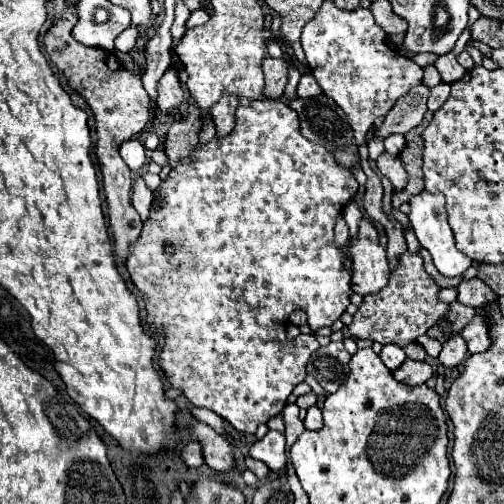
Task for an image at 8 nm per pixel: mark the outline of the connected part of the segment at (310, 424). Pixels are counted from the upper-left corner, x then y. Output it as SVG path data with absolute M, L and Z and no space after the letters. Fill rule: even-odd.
M310 407L308 413L306 413L306 419L304 419L304 427L310 429L310 431L316 431L322 427L322 413L318 407Z

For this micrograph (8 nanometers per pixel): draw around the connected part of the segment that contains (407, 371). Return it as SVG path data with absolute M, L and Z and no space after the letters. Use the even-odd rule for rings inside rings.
M406 359L402 367L394 371L394 379L406 385L422 385L432 377L432 367L426 361L412 361Z

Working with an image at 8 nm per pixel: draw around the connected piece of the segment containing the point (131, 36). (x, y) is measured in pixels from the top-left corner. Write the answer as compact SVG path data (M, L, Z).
M130 26L130 28L127 28L127 30L124 30L118 37L116 37L114 41L114 48L116 50L128 53L135 46L137 37L136 29L134 27L132 28L132 26Z

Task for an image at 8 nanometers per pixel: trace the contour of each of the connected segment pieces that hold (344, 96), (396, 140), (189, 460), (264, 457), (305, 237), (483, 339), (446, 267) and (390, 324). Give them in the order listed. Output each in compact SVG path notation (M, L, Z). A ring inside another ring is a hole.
M324 1L314 19L306 23L302 31L302 49L306 53L310 73L322 87L324 95L334 99L346 113L358 147L366 143L366 135L374 125L374 119L386 115L400 97L422 81L422 67L400 57L384 39L386 33L374 23L368 9L358 7L344 11L338 9L334 1Z
M390 135L390 139L386 139L386 141L384 141L386 151L388 151L388 153L392 153L392 155L400 155L400 151L404 149L404 143L406 143L404 135Z
M192 441L188 443L184 449L182 449L182 459L188 467L200 467L204 463L204 455L202 455L202 445L198 441Z
M268 431L260 441L250 447L250 457L268 465L270 471L280 471L286 467L286 441L284 433Z
M268 99L240 105L236 109L236 125L230 137L214 137L208 143L198 143L188 157L180 159L180 165L170 171L168 179L160 183L160 187L154 193L150 217L144 221L138 241L132 245L130 257L126 259L126 267L132 283L144 295L146 311L148 311L148 319L146 319L148 327L164 345L160 353L160 367L166 373L170 385L182 389L184 397L192 405L214 411L242 433L256 433L256 427L260 423L268 423L272 417L282 413L292 389L298 383L302 383L308 375L306 373L308 357L320 347L313 334L300 334L296 338L288 337L286 335L288 315L294 309L302 309L308 315L310 329L322 329L322 327L330 327L350 305L350 271L346 271L342 261L344 251L340 251L340 247L334 241L334 225L344 205L354 199L356 191L358 191L358 181L350 173L350 169L340 165L326 147L308 141L300 133L300 121L296 111L290 109L284 101L268 101Z
M478 309L476 317L466 325L466 329L462 329L462 337L466 339L470 353L482 353L492 345L486 309Z
M422 191L418 195L414 195L410 201L410 213L408 219L412 223L412 229L420 241L420 247L424 247L434 261L434 267L444 275L444 277L460 277L466 273L466 269L472 265L472 259L466 257L464 253L460 253L454 245L454 235L452 229L448 225L448 213L446 213L446 201L442 197L442 193L430 193L430 191Z
M406 251L398 259L398 267L390 273L388 285L378 293L364 297L362 305L354 313L348 331L356 339L370 339L382 345L396 343L400 347L406 347L408 343L414 343L420 335L424 335L444 313L448 313L450 305L438 301L438 291L440 287L422 267L422 257L418 253Z

